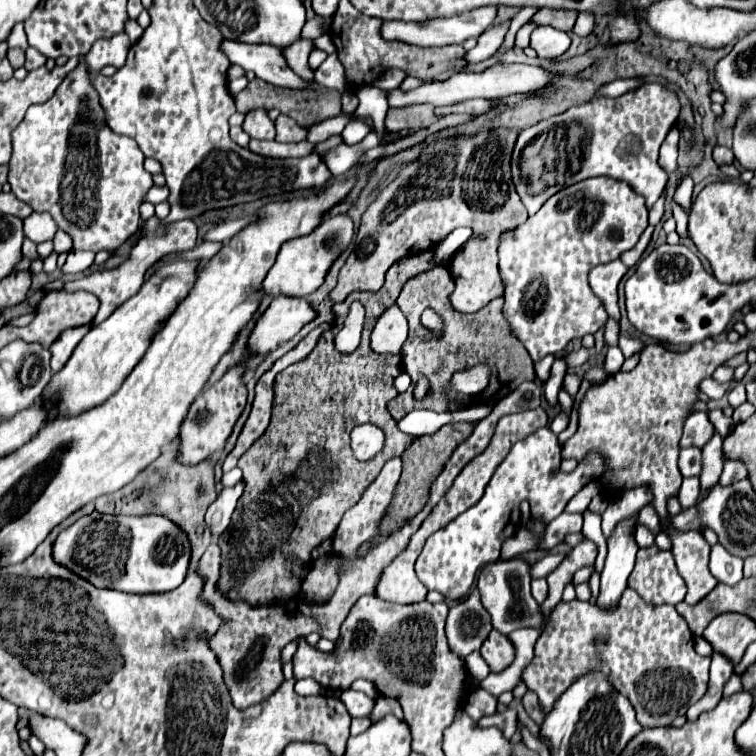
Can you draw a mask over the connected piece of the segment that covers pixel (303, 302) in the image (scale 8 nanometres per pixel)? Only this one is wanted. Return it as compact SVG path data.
M279 295L273 299L269 309L259 317L249 337L249 349L255 353L273 351L277 343L289 341L303 329L303 325L307 325L315 317L317 311L305 297Z

